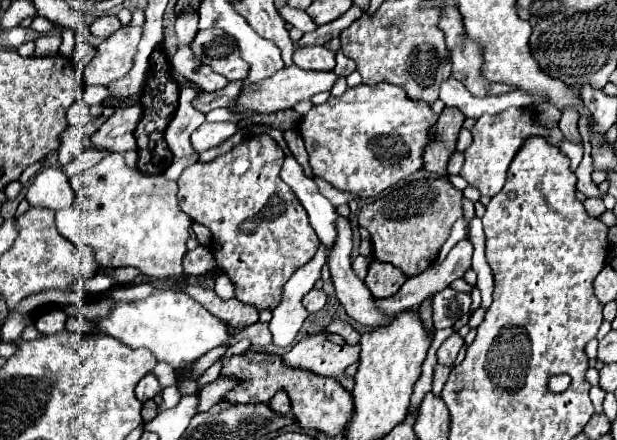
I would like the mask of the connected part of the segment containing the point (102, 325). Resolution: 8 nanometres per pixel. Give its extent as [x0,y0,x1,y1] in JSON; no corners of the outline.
[95,291,271,369]

